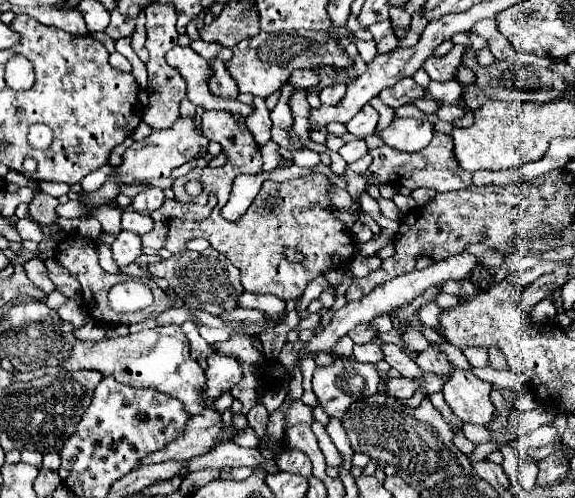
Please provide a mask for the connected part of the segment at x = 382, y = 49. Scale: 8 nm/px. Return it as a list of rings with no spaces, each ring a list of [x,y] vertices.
[[[391,21],[373,23],[373,25],[369,27],[369,31],[371,31],[371,35],[373,35],[375,43],[377,43],[377,51],[379,51],[379,53],[389,53],[389,51],[397,49],[399,43],[397,43],[397,37],[395,37],[395,33],[393,33],[393,29],[391,29]]]

